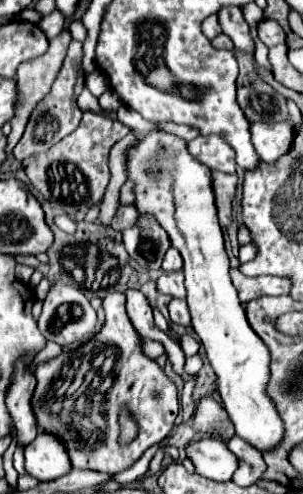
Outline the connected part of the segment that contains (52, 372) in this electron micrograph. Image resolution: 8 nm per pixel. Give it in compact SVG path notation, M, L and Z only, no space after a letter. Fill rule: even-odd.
M107 295L103 299L103 309L105 325L95 339L83 345L83 351L61 353L37 367L33 411L39 429L65 441L73 467L115 475L129 469L149 447L161 443L169 435L179 411L179 399L173 381L155 359L141 351L141 337L129 323L125 311L125 295ZM123 403L139 423L139 435L131 445L117 443L117 411Z

